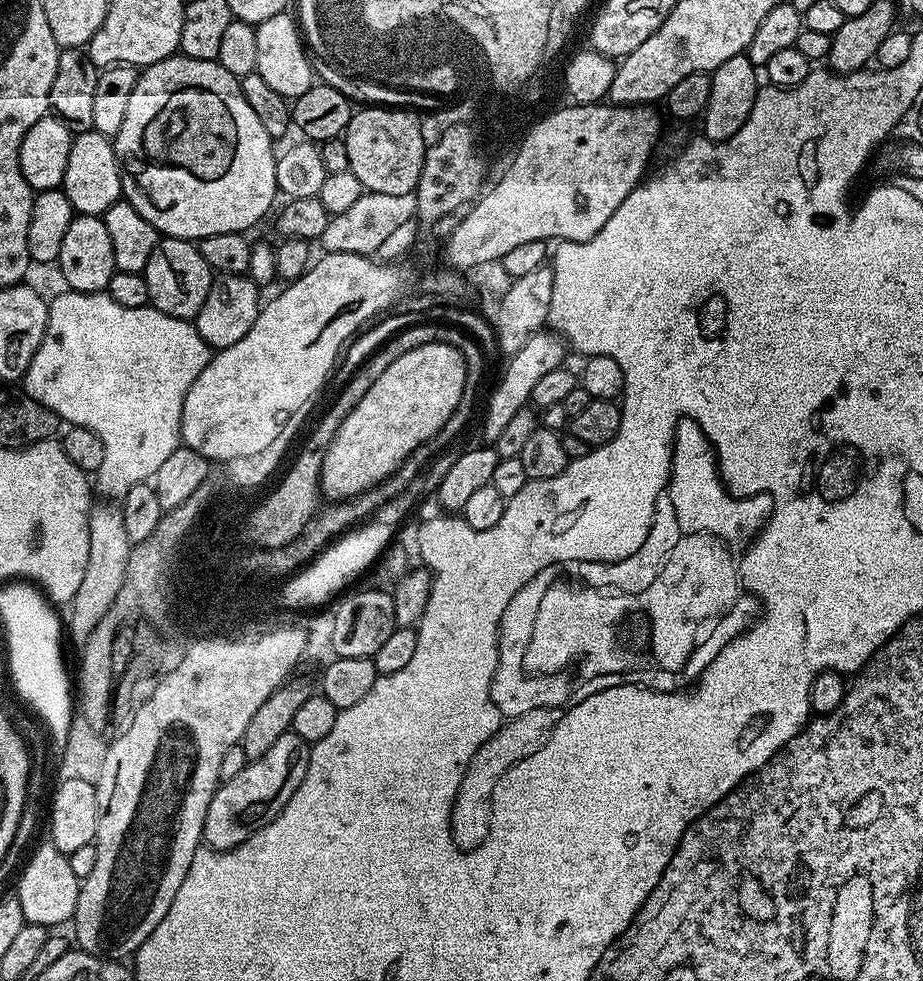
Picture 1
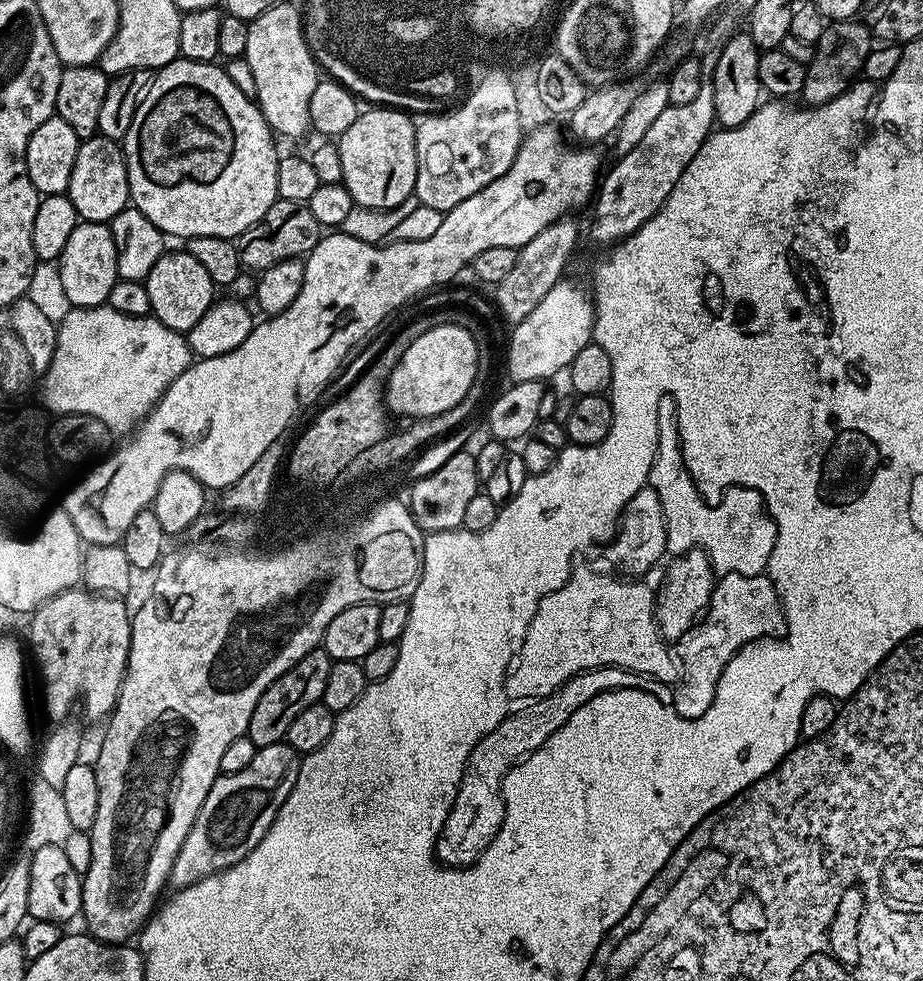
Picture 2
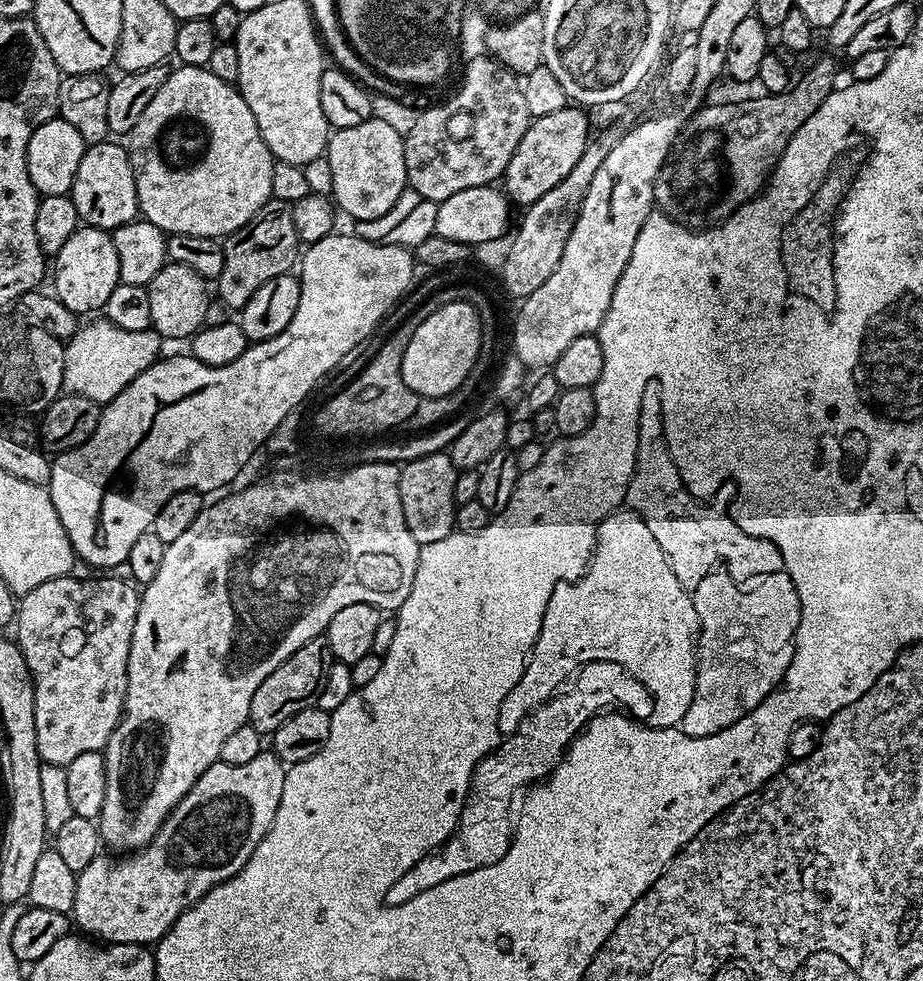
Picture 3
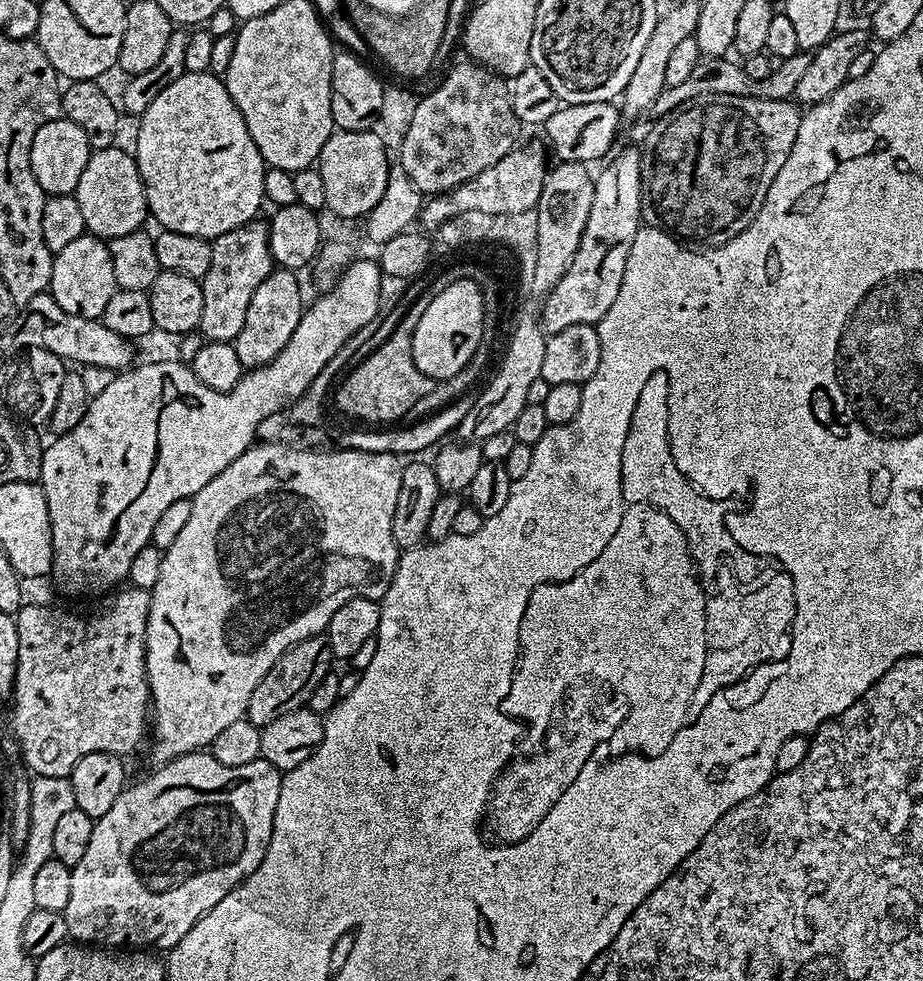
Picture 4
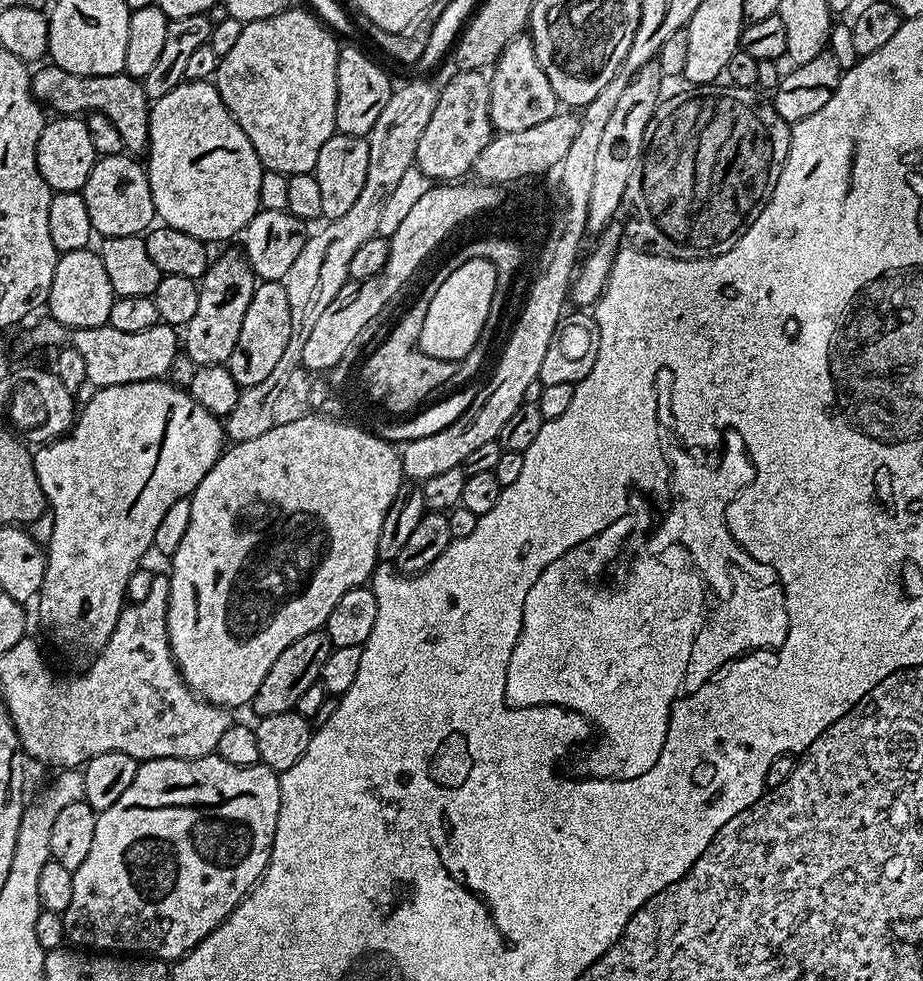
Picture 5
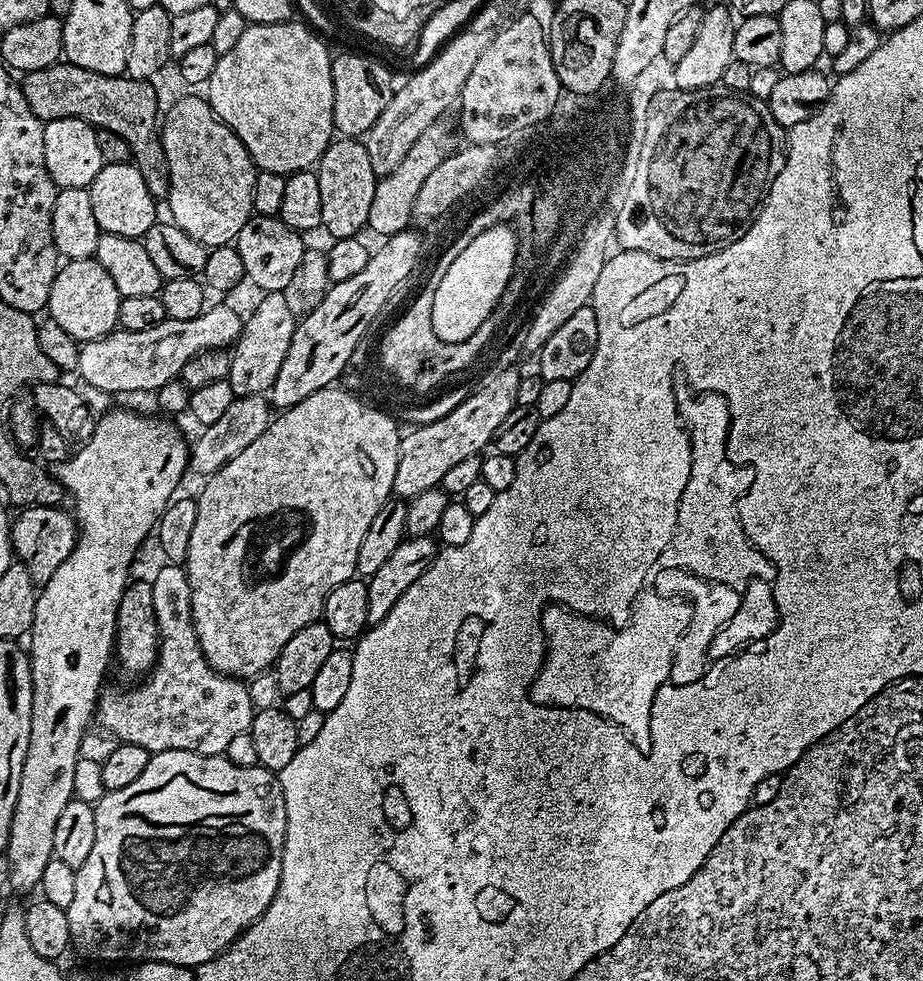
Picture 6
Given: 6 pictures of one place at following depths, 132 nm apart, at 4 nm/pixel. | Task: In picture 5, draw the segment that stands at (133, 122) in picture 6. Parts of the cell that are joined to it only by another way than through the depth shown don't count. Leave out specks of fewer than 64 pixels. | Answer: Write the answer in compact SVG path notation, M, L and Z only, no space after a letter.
M55 66L49 67L48 72L48 104L47 107L53 108L53 113L63 114L65 116L79 117L81 114L97 112L106 118L110 118L110 122L114 122L114 126L118 130L118 134L122 138L125 149L132 154L140 154L148 147L148 135L150 134L150 101L144 93L143 83L137 77L127 74L110 74L109 76L83 76L82 74L70 74L70 70L62 70Z

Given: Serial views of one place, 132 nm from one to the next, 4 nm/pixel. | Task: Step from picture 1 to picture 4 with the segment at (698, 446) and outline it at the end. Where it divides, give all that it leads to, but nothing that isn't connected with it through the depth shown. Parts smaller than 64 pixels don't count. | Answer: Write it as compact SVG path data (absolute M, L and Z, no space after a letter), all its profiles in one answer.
M663 374L646 378L646 382L642 385L642 394L638 394L626 442L622 446L620 493L624 496L625 505L649 504L662 509L688 539L688 551L692 553L695 567L701 573L712 572L719 564L732 563L740 564L741 570L749 572L752 576L763 578L769 575L768 557L758 556L752 550L744 552L743 543L730 538L726 530L721 505L717 501L706 499L678 470L670 454L668 378Z

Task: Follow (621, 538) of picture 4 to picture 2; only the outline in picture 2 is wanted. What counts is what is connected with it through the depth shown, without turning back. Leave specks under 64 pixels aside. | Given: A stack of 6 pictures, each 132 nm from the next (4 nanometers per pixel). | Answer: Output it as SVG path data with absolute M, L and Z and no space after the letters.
M577 563L568 581L538 602L538 610L526 630L519 657L504 680L504 694L509 701L531 702L541 696L551 696L571 676L591 672L593 668L625 668L628 672L638 672L667 685L677 679L678 665L673 649L660 635L660 627L656 624L656 597L662 583L661 573L653 570L645 572L642 578L624 579L628 580L619 580L616 576L607 576Z

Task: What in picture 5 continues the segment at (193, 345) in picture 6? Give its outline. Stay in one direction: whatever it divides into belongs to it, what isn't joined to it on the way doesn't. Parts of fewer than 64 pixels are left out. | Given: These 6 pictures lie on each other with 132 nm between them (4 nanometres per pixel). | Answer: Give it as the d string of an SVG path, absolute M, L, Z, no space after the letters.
M43 319L25 334L25 346L56 350L67 345L78 350L78 354L82 354L82 359L86 361L88 383L96 385L97 388L167 377L170 362L174 362L178 351L177 329L163 322L156 324L150 330L142 330L138 334L125 334L122 330L114 330L107 326L70 329L64 324L59 324L57 320Z

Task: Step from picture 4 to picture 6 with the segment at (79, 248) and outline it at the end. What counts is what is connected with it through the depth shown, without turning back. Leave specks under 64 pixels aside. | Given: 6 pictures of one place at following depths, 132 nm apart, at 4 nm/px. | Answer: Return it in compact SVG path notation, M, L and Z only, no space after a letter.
M95 258L69 260L56 273L46 312L51 320L58 322L58 326L62 326L62 330L78 342L97 340L117 331L120 298L118 286L114 286L110 274L102 270Z

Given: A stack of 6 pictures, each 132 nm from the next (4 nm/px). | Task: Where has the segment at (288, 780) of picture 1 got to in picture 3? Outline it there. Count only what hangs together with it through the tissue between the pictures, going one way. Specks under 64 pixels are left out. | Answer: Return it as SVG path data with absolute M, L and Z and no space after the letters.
M261 750L258 758L245 762L243 766L211 764L145 848L135 855L125 855L121 864L111 860L116 859L111 855L98 855L86 870L77 875L74 906L70 913L75 927L77 924L81 928L77 929L85 937L95 938L104 944L155 945L191 904L198 903L215 884L228 880L246 866L250 854L254 854L258 842L262 842L266 830L270 830L274 822L274 814L282 798L285 771L286 765L271 750Z

